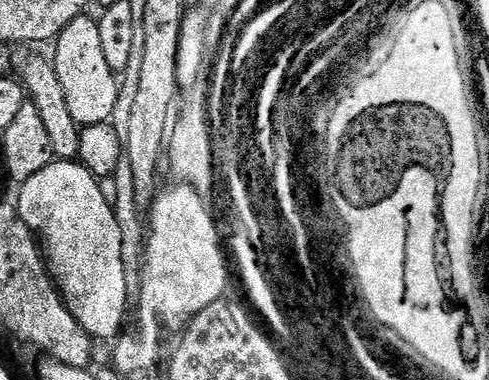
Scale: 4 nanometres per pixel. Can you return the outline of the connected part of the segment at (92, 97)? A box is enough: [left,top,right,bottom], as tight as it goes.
[53,16,119,127]

